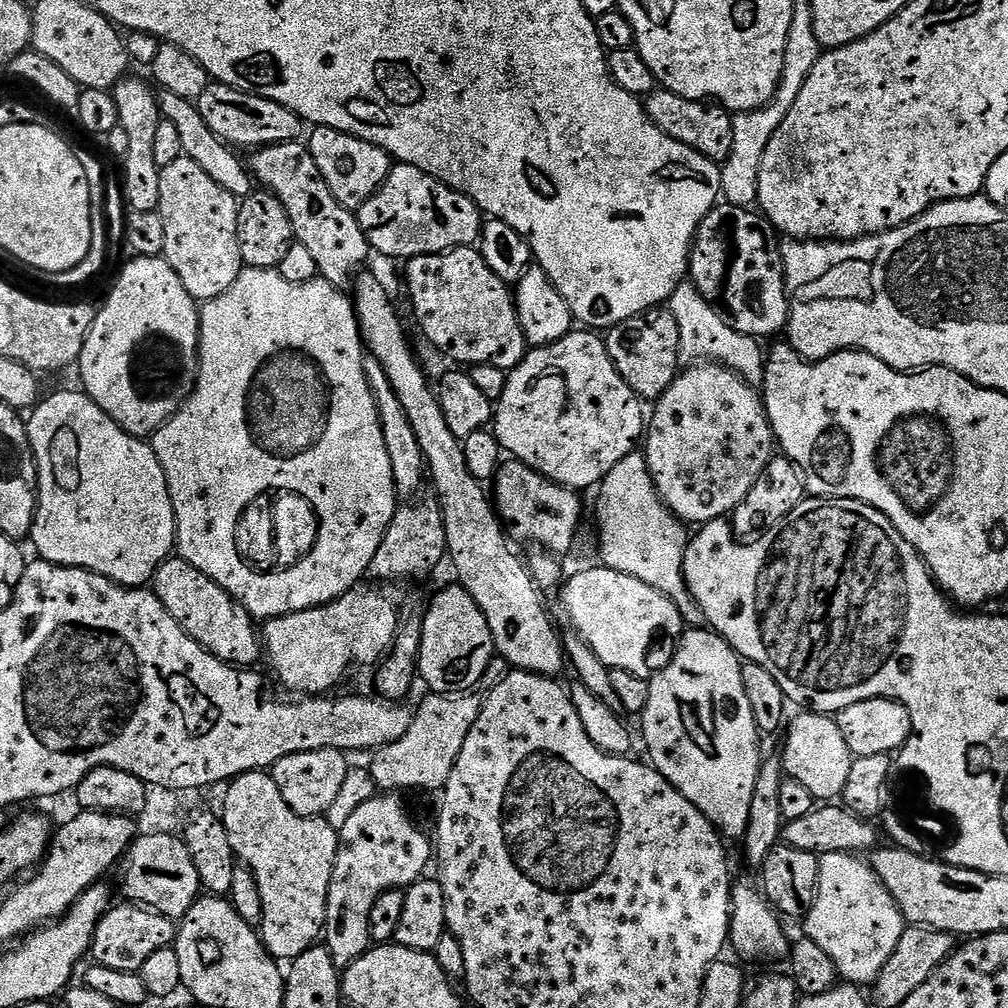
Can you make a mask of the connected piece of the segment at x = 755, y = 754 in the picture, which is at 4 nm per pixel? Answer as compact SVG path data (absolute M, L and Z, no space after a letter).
M694 628L685 631L684 636L680 639L680 644L676 648L676 653L670 662L670 666L666 666L658 675L653 676L648 681L650 702L646 702L646 710L642 714L642 720L644 720L644 744L648 747L649 757L647 756L647 759L652 767L662 774L662 778L666 778L680 791L682 798L694 802L694 806L698 806L698 810L702 810L702 814L706 814L708 821L716 827L717 832L728 842L731 842L731 840L739 841L750 822L750 802L754 799L754 786L758 782L758 774L760 773L760 765L762 763L762 755L760 756L762 733L754 722L754 714L750 710L750 702L746 698L746 690L742 687L741 663L742 661L737 656L736 651L717 632L713 632L708 628Z

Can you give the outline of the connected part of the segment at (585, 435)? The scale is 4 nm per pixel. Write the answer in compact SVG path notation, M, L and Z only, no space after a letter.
M573 330L569 336L562 338L558 342L554 342L550 346L546 346L545 348L532 348L525 352L524 361L517 368L513 368L511 372L507 373L507 378L506 390L502 392L502 398L495 401L494 404L494 431L496 433L496 441L500 443L501 449L511 459L518 460L521 464L536 469L547 480L553 480L556 484L577 490L585 490L584 488L595 489L600 481L606 478L606 474L610 474L610 470L614 470L614 466L618 466L618 462L622 462L622 458L626 458L630 453L637 451L638 445L645 439L645 405L642 403L640 397L637 396L636 392L630 390L630 386L622 378L622 374L618 374L618 370L608 353L605 337L597 334L595 331Z

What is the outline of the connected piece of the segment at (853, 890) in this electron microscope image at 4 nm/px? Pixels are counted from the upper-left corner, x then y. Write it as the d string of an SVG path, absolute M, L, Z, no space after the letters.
M851 852L826 854L820 857L820 881L816 901L803 921L803 935L818 942L834 962L837 973L847 983L857 986L875 984L882 966L902 938L906 921L894 898L882 886L871 863L864 864L859 855Z

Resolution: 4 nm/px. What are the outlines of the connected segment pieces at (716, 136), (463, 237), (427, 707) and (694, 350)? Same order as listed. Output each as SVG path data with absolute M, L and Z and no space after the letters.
M657 90L647 97L646 111L654 126L662 129L667 136L690 146L715 164L723 165L738 147L738 141L734 138L733 117L723 107L699 100L687 100L673 92Z
M393 163L388 177L373 196L356 212L356 221L368 239L368 247L380 256L389 256L392 260L407 262L415 256L429 256L439 252L449 252L455 248L475 245L480 238L482 213L480 207L461 192L455 192L450 186L438 182L430 174L418 170L413 164Z
M428 694L415 709L410 730L398 742L371 753L372 780L380 787L377 789L384 794L405 794L411 788L433 794L443 790L483 705L484 696L480 694Z
M691 282L679 284L672 297L666 301L678 322L680 354L688 362L711 362L734 368L746 383L760 386L764 383L765 349L760 349L761 341L755 336L747 336L734 330L720 315L720 309L711 300L702 298L696 285Z

